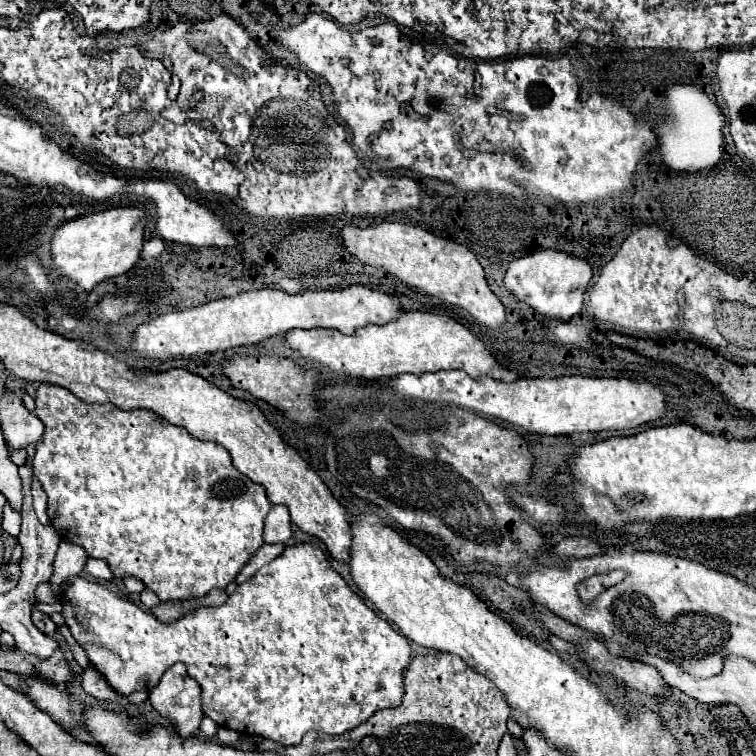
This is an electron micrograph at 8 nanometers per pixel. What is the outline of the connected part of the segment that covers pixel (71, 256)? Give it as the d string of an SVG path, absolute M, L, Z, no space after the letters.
M107 208L103 212L87 214L61 224L51 240L53 262L59 264L61 274L77 282L83 290L91 290L105 278L125 274L131 270L143 250L145 212L141 208Z

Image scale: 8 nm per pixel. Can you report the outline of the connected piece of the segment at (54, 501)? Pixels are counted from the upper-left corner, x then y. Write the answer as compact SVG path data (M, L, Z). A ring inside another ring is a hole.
M51 384L37 386L35 414L45 424L45 432L35 446L37 452L33 458L33 472L47 494L47 500L49 500L47 514L49 514L51 526L57 528L57 534L63 540L81 546L91 558L105 560L109 564L115 580L135 576L149 590L153 590L159 596L159 600L163 600L163 602L165 600L185 600L189 596L205 596L211 588L225 588L229 582L233 582L235 576L241 572L241 568L261 548L263 520L271 508L271 502L267 500L263 486L251 482L247 476L243 476L239 470L233 468L231 456L223 446L215 444L215 442L197 440L185 428L167 422L165 418L157 416L151 410L119 410L113 404L87 404L87 402L75 398L69 390L65 390L61 386L51 386Z

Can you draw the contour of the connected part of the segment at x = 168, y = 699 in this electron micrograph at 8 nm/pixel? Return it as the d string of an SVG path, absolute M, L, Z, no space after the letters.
M177 662L163 674L157 688L149 692L149 702L177 728L181 738L191 738L197 734L203 716L201 688L187 674L185 664Z

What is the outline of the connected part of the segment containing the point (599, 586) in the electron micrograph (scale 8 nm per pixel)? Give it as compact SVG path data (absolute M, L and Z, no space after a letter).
M615 570L615 572L609 572L609 574L597 574L593 578L587 578L583 580L581 584L577 584L577 592L581 596L581 600L585 604L593 602L605 588L611 588L615 584L619 584L623 578L627 576L627 572L623 570Z

